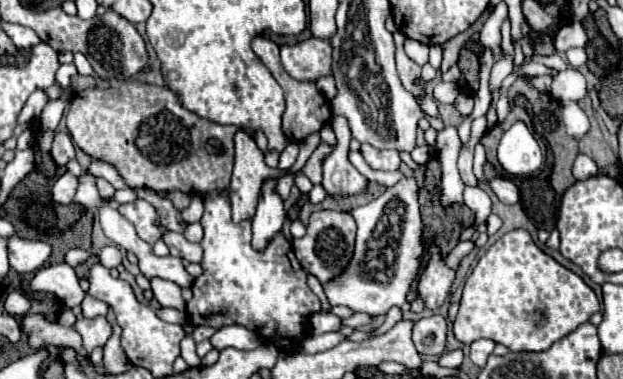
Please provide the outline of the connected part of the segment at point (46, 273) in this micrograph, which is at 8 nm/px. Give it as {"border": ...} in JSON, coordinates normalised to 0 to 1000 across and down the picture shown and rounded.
{"border":[[[106,691],[67,702],[55,723],[55,734],[51,734],[48,755],[45,755],[45,770],[90,776],[100,792],[100,802],[112,807],[112,813],[128,807],[138,781],[138,770],[125,749],[125,728],[122,728],[119,707],[109,702]]]}

